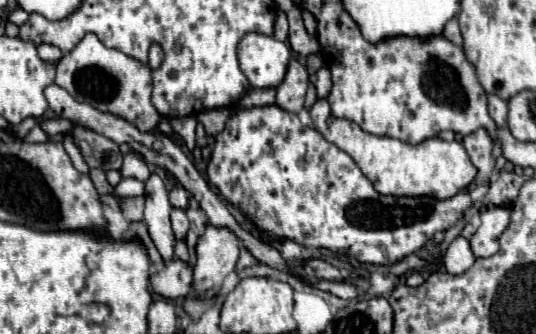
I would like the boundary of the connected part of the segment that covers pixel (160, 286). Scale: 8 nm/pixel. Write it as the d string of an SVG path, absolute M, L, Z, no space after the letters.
M178 258L174 262L168 262L164 266L164 270L152 272L152 276L150 276L150 284L152 284L154 292L158 292L166 298L188 296L190 282L192 282L192 266Z

